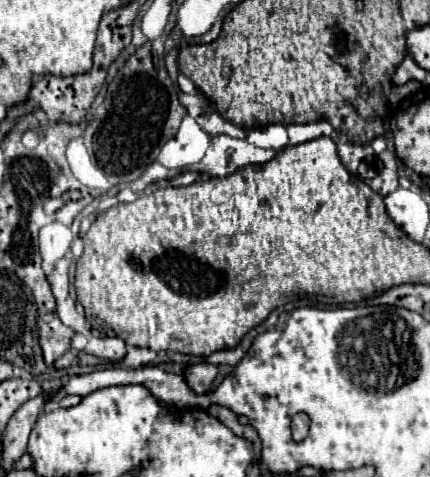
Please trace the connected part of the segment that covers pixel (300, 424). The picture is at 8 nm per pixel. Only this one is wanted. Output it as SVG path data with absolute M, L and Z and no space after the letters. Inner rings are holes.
M298 413L293 416L291 429L292 438L295 442L302 441L309 431L310 419L305 413Z

